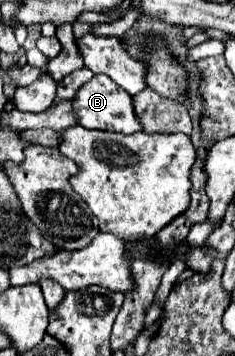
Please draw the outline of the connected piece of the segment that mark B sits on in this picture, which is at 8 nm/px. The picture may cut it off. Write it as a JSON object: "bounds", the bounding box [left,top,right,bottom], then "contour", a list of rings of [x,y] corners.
{"bounds":[71,75,141,133],"contour":[[[93,75],[93,81],[81,85],[71,99],[73,111],[77,115],[77,123],[87,129],[103,129],[103,131],[117,131],[117,133],[135,133],[141,131],[141,123],[135,117],[131,95],[123,91],[111,77],[107,75]]]}

